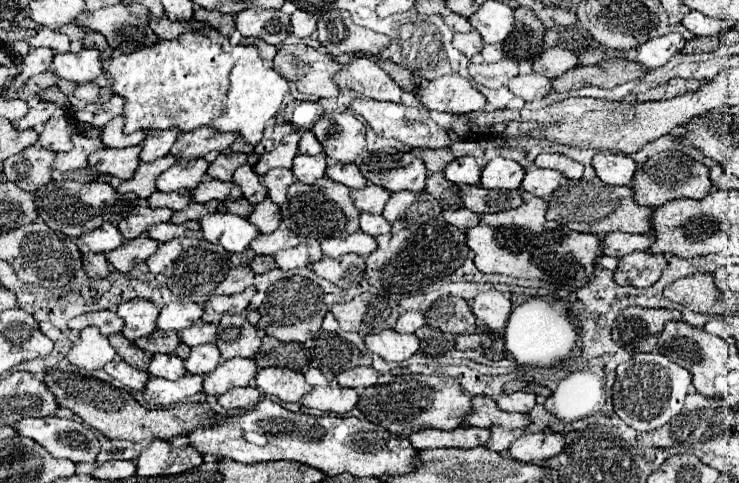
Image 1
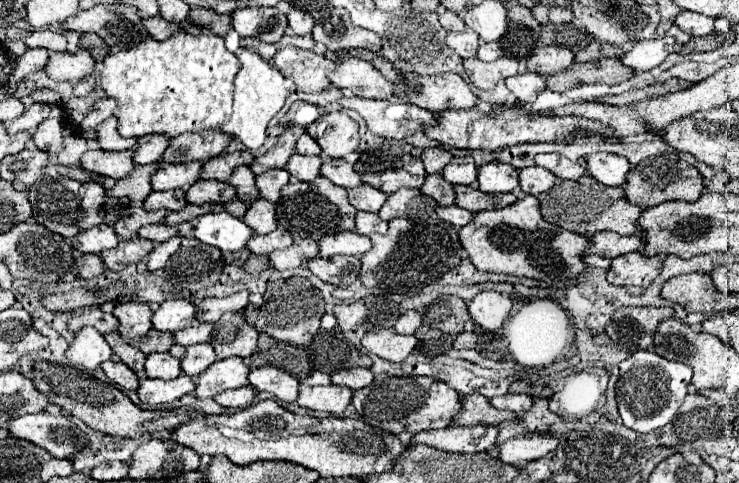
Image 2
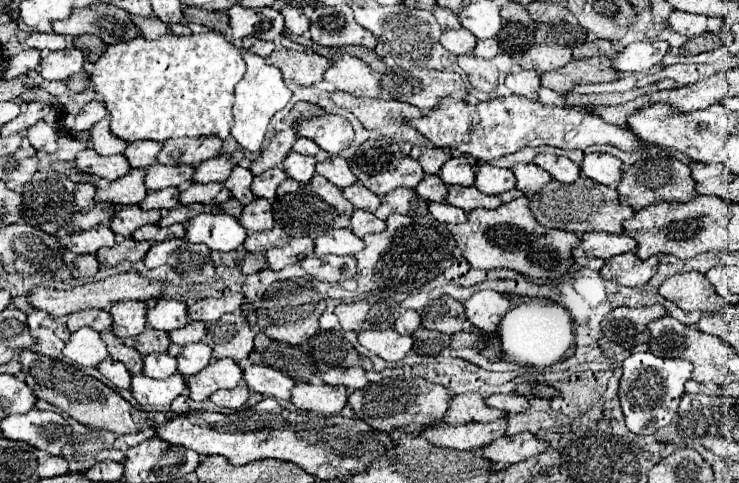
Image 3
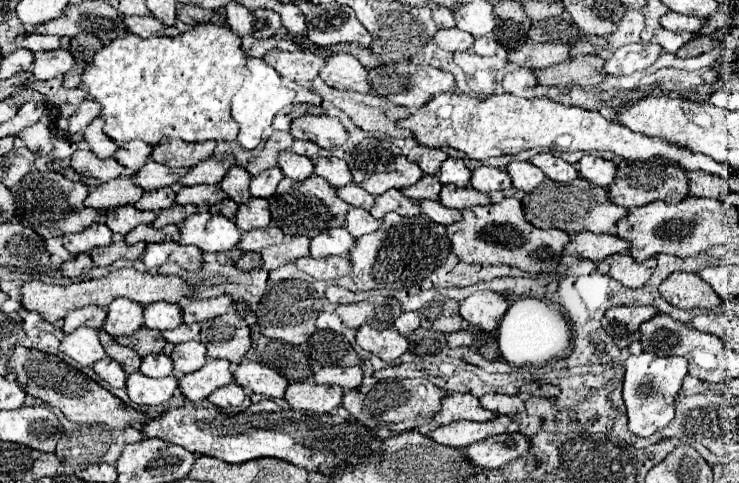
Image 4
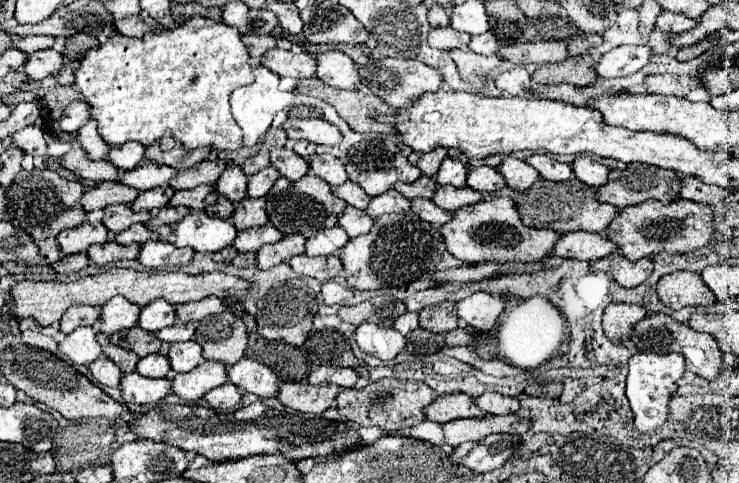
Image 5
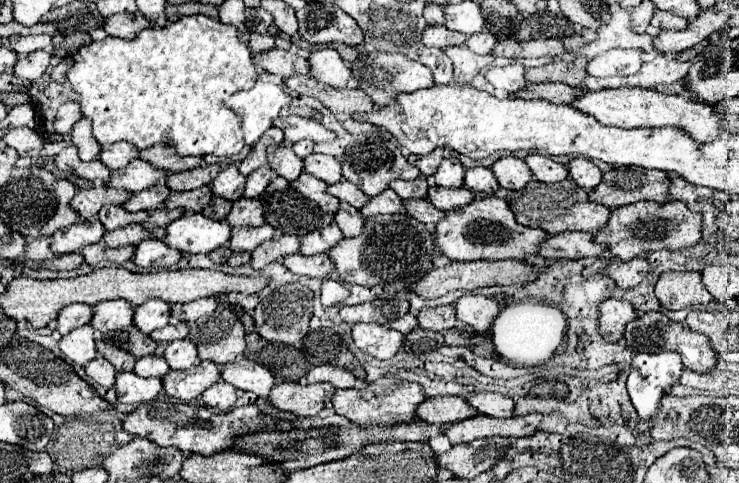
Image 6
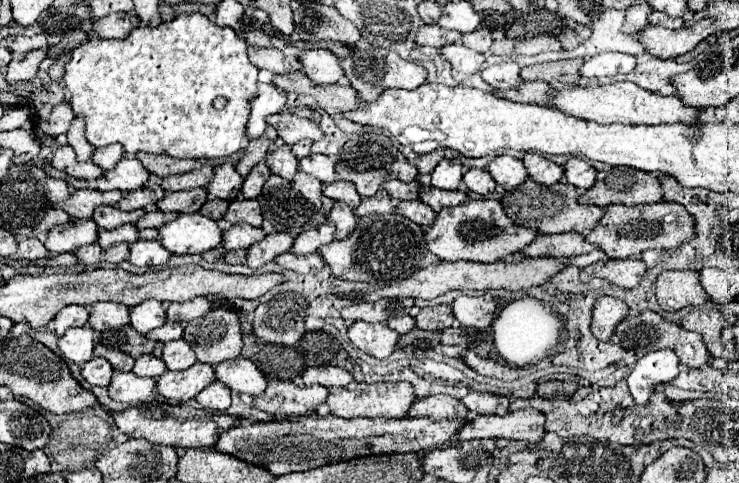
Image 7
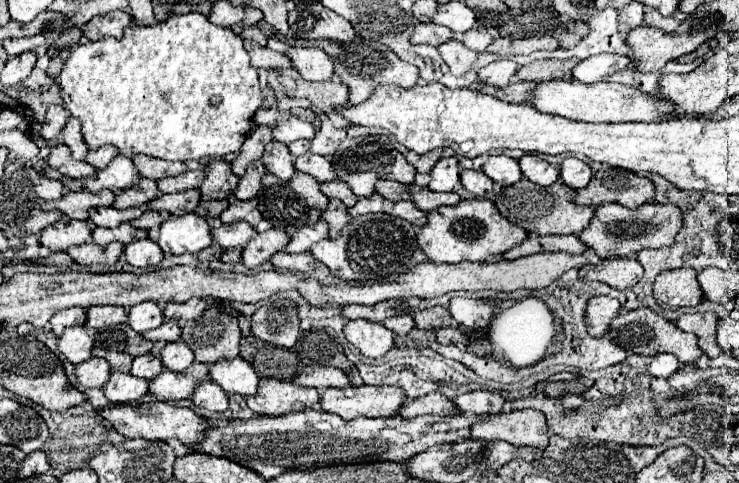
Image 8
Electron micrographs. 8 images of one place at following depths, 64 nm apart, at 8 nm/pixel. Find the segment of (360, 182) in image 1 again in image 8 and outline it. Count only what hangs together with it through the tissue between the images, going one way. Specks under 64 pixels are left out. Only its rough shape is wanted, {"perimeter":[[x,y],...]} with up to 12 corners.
{"perimeter":[[312,152],[298,156],[294,168],[318,182],[336,180],[332,164]]}

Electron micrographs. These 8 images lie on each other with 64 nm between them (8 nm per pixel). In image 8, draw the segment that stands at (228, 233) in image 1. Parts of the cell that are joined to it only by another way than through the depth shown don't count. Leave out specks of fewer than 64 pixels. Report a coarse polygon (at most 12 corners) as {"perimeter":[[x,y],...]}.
{"perimeter":[[196,214],[170,216],[158,246],[198,254],[212,244],[210,226]]}

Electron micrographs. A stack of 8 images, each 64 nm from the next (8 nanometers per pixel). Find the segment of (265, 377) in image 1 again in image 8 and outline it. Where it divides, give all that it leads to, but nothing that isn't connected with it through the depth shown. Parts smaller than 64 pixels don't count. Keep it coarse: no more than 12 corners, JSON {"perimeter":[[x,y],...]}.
{"perimeter":[[244,358],[218,360],[210,380],[226,394],[254,396],[258,376]]}

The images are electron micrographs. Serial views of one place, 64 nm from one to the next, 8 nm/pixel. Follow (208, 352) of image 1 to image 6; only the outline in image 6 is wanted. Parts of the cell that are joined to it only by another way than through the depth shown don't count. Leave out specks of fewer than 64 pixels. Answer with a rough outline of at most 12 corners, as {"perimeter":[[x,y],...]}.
{"perimeter":[[190,340],[168,342],[164,360],[170,370],[198,364],[198,350]]}

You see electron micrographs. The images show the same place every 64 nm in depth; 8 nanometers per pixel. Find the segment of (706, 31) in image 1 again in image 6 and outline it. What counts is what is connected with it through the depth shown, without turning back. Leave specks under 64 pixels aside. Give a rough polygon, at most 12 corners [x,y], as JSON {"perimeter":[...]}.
{"perimeter":[[656,10],[650,24],[660,30],[684,30],[686,18]]}

